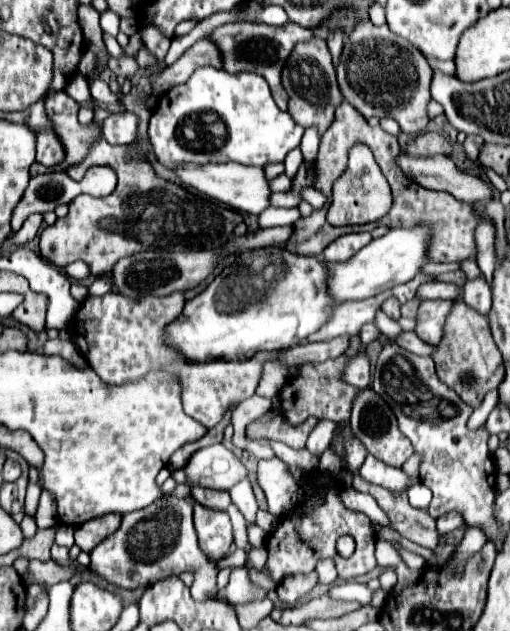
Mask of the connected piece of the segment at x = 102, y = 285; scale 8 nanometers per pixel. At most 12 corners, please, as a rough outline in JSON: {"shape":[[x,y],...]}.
{"shape":[[96,277],[88,295],[104,295],[112,291],[110,277]]}

